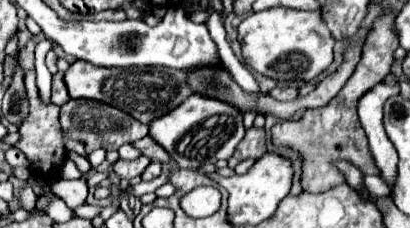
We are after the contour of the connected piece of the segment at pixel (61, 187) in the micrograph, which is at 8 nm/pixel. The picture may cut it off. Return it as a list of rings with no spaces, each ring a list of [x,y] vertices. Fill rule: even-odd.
[[[57,180],[51,186],[51,192],[65,200],[69,208],[77,208],[87,200],[87,182],[85,180]]]

